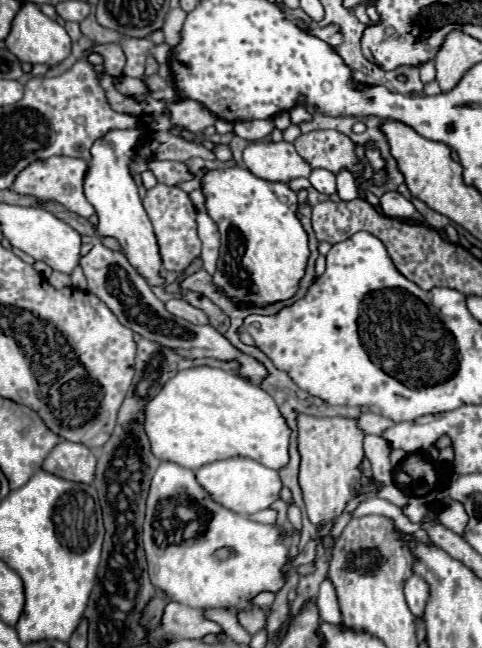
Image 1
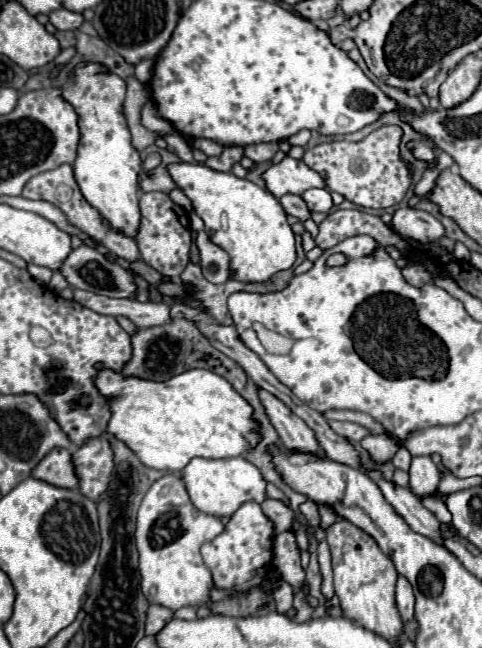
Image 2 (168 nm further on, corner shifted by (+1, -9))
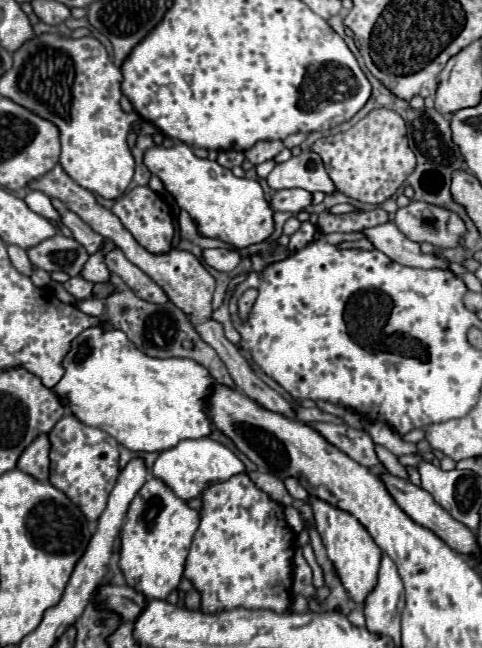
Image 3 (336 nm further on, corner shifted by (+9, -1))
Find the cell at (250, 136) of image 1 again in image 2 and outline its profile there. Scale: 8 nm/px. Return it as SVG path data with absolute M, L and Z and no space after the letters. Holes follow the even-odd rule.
M273 141L271 143L255 143L255 145L245 147L245 155L255 163L263 163L263 161L271 161L277 149L279 149L279 145Z

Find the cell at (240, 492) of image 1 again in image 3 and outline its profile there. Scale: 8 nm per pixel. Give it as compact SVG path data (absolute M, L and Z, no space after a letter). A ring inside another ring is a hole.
M209 437L179 441L175 447L161 451L155 465L153 465L153 469L151 469L151 473L157 479L161 479L183 501L199 497L209 483L227 481L235 473L243 473L243 471L245 471L245 467L237 459L237 455L231 449L227 449L225 445L221 445L221 443L217 443Z

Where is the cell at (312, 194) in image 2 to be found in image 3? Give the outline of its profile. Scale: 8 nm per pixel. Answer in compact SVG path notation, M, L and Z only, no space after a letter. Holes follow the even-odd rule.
M281 189L281 191L273 193L269 205L273 211L299 213L301 209L311 205L311 193L307 193L303 189Z

